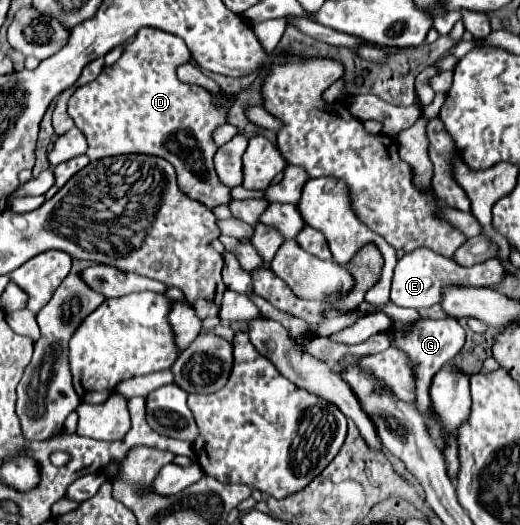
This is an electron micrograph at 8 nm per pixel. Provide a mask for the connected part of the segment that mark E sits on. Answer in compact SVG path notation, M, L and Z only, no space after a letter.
M418 248L414 252L404 254L404 258L398 260L396 270L394 270L394 280L392 280L392 294L390 300L396 306L402 308L428 308L432 304L440 302L440 290L448 284L464 284L464 286L490 286L490 284L498 284L504 276L504 266L500 264L500 260L490 258L486 262L474 264L470 268L460 268L454 260L444 258L440 254L434 254L428 248Z

